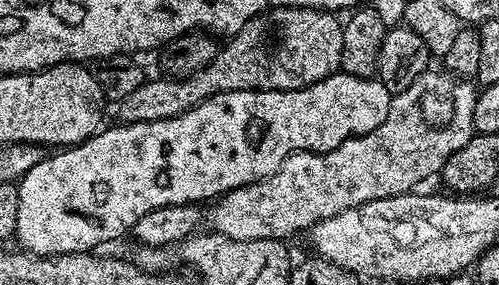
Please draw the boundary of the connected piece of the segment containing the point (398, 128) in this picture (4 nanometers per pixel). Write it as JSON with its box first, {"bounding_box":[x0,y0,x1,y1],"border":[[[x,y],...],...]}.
{"bounding_box":[208,70,478,242],"border":[[[427,70],[424,74],[420,74],[420,78],[416,78],[416,82],[412,82],[412,86],[408,86],[404,91],[397,93],[391,99],[390,105],[388,106],[388,118],[376,130],[372,130],[363,136],[353,136],[351,140],[346,140],[340,146],[336,146],[327,152],[294,152],[268,178],[258,180],[255,184],[249,184],[243,188],[234,188],[231,192],[227,192],[226,195],[217,197],[212,204],[214,209],[208,212],[209,223],[210,220],[214,223],[211,224],[213,231],[220,233],[221,236],[236,238],[237,240],[280,240],[286,242],[289,241],[289,236],[294,236],[297,232],[304,231],[305,228],[306,231],[313,229],[314,225],[319,224],[321,220],[338,216],[344,210],[355,208],[356,206],[367,204],[380,198],[403,196],[404,193],[417,189],[419,187],[417,184],[421,180],[426,180],[429,176],[437,177],[441,173],[444,162],[448,162],[448,158],[452,158],[452,154],[456,150],[460,150],[460,146],[467,144],[476,134],[474,131],[474,111],[476,110],[478,92],[476,91],[475,85],[469,79],[452,76],[445,70],[434,71]]]}

